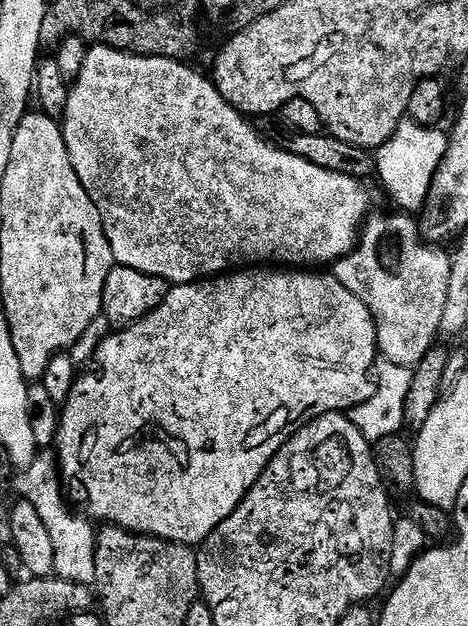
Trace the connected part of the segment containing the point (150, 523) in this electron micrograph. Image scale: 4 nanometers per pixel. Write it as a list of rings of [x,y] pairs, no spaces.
[[[254,266],[249,270],[234,270],[229,274],[223,274],[213,278],[207,278],[198,281],[196,284],[179,284],[171,287],[167,291],[166,297],[163,298],[161,306],[156,310],[152,310],[144,318],[140,318],[135,324],[128,324],[119,327],[117,330],[111,331],[110,334],[104,337],[98,348],[95,350],[92,359],[92,367],[94,372],[86,372],[77,377],[72,386],[72,390],[68,394],[65,404],[61,405],[60,415],[58,417],[58,434],[56,439],[56,461],[57,468],[61,477],[61,487],[65,489],[71,496],[78,496],[83,492],[86,495],[86,504],[90,507],[88,514],[91,521],[106,520],[107,525],[124,528],[128,532],[136,532],[140,536],[152,536],[156,540],[170,540],[173,544],[188,544],[191,546],[200,546],[212,534],[212,530],[216,530],[216,526],[220,526],[220,522],[224,522],[236,510],[236,506],[240,506],[242,499],[249,494],[252,486],[260,478],[260,474],[268,466],[268,462],[277,454],[281,448],[298,433],[306,424],[311,424],[314,420],[318,420],[321,416],[326,416],[330,412],[345,413],[347,410],[363,404],[369,398],[376,387],[375,381],[372,379],[372,373],[375,371],[376,357],[378,351],[378,327],[374,325],[374,316],[368,310],[368,306],[356,294],[352,294],[352,290],[348,290],[340,281],[337,275],[321,276],[321,271],[318,270],[271,270],[266,266]]]

